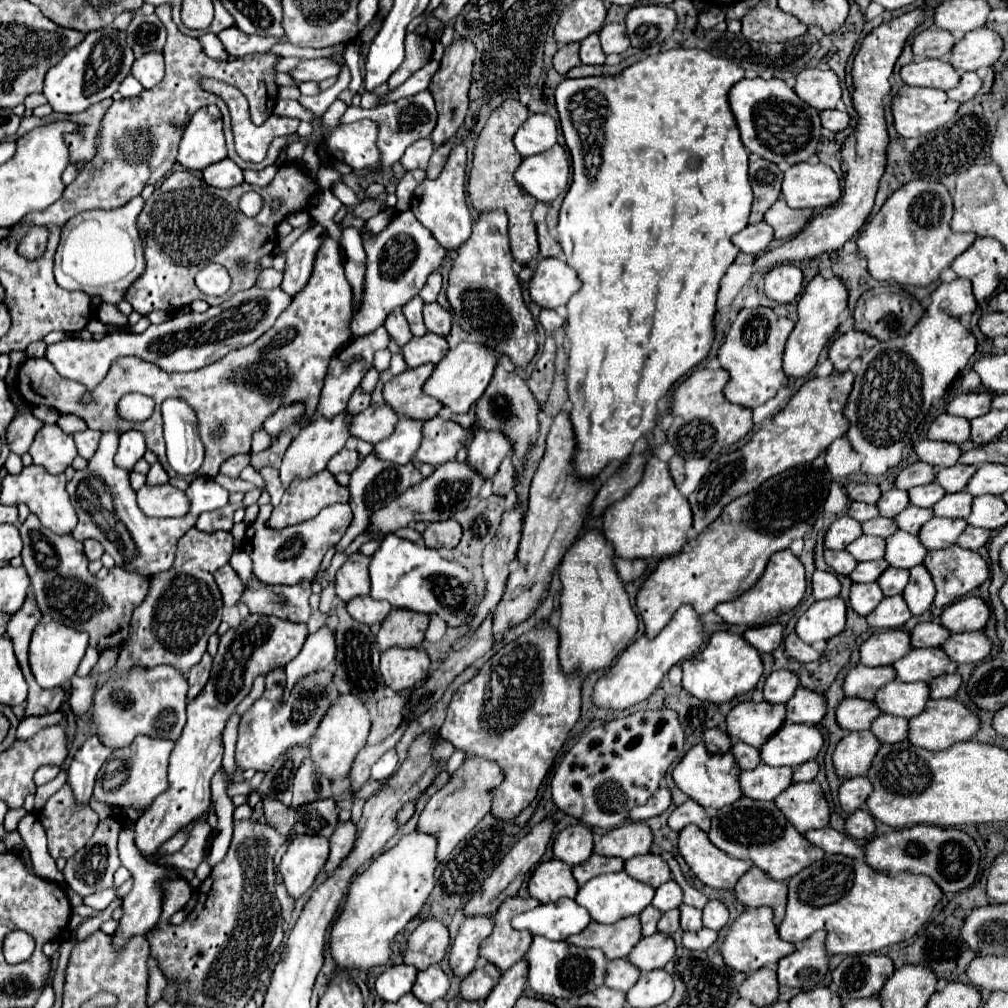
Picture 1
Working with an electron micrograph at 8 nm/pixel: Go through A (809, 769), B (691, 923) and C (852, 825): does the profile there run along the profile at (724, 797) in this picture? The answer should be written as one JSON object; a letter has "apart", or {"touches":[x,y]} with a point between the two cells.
{"A":"apart","B":"apart","C":"apart"}

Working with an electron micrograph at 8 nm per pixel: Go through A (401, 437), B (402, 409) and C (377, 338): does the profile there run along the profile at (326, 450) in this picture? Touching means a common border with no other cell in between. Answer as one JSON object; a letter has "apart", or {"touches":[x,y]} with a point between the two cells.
{"A":"apart","B":"apart","C":{"touches":[331,417]}}

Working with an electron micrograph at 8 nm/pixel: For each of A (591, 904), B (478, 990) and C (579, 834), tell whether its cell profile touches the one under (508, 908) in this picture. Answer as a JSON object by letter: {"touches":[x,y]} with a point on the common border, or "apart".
{"A":"apart","B":{"touches":[492,964]},"C":"apart"}

